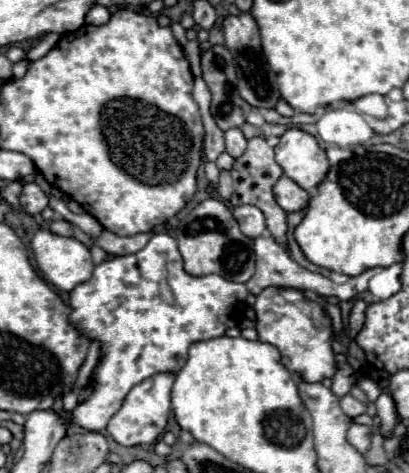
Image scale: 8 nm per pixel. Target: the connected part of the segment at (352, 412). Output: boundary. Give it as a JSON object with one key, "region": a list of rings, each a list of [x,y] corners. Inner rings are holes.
{"region":[[[343,396],[341,398],[341,408],[343,408],[343,412],[349,416],[349,418],[355,418],[355,416],[359,416],[359,414],[363,414],[367,408],[359,402],[359,400],[355,400],[353,396]]]}

